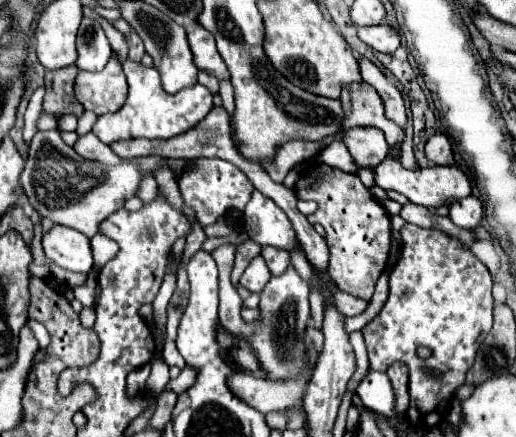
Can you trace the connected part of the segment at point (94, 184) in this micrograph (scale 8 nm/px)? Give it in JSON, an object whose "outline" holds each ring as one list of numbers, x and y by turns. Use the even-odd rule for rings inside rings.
{"outline":[[56,130,36,132,30,148,20,184,28,196,28,202,42,218,50,218,54,224,74,228,92,238,102,220,124,206,124,200,136,194,138,182,148,172,140,172,134,164,106,166,100,162,80,158,70,146,64,144]]}

